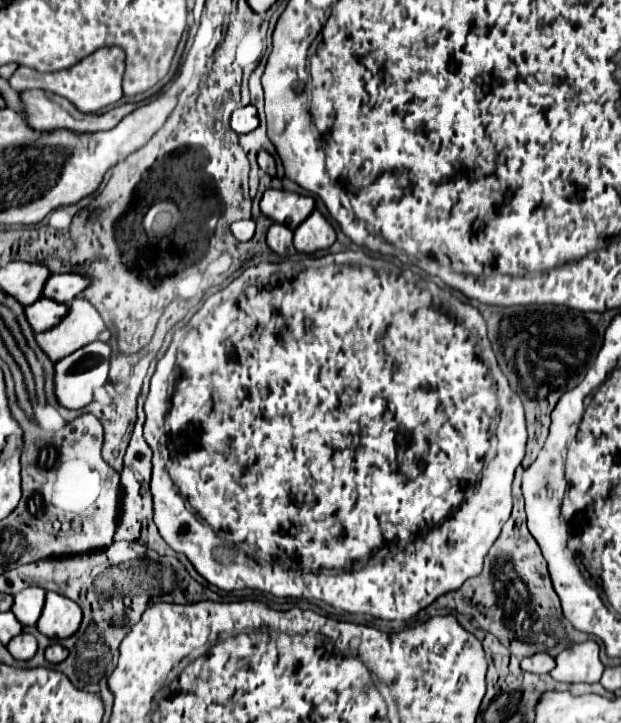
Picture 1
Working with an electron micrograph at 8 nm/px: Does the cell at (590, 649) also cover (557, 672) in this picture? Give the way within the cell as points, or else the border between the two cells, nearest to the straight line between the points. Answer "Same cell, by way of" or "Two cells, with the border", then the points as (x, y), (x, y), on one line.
Same cell, by way of (573, 660)

